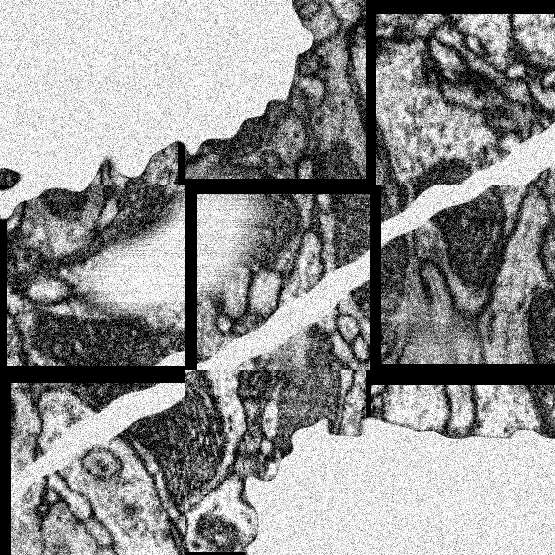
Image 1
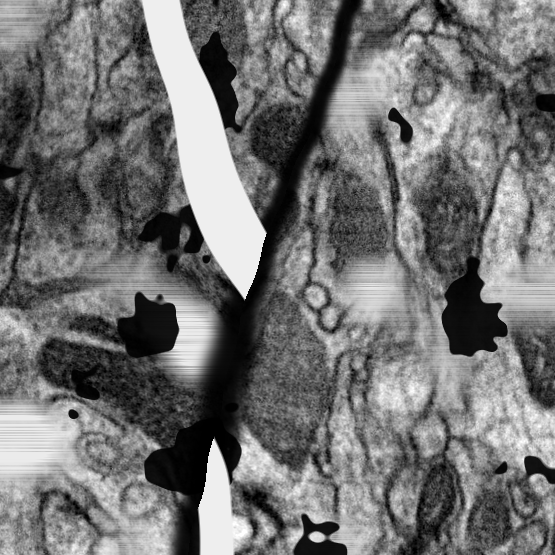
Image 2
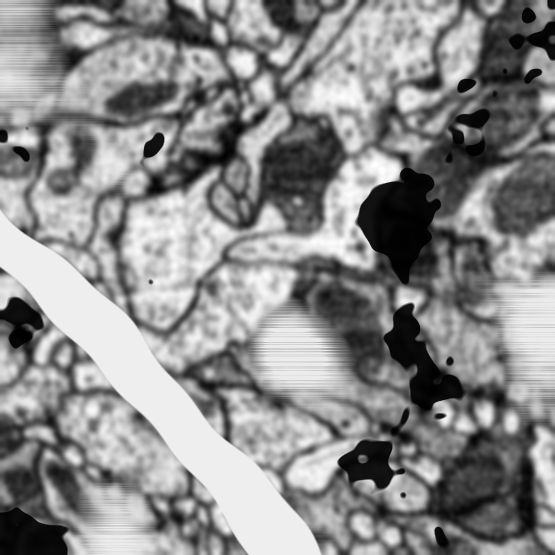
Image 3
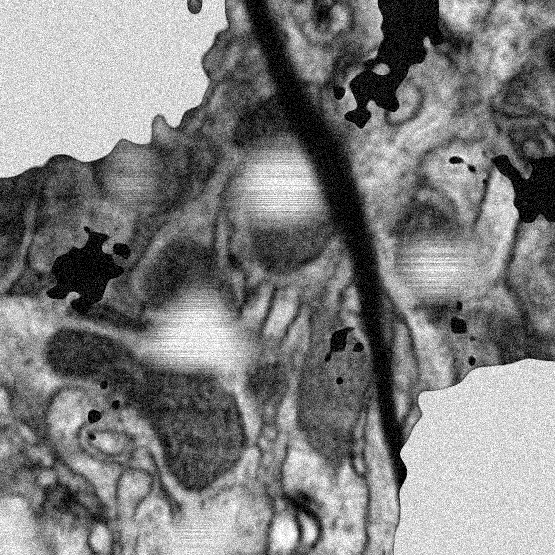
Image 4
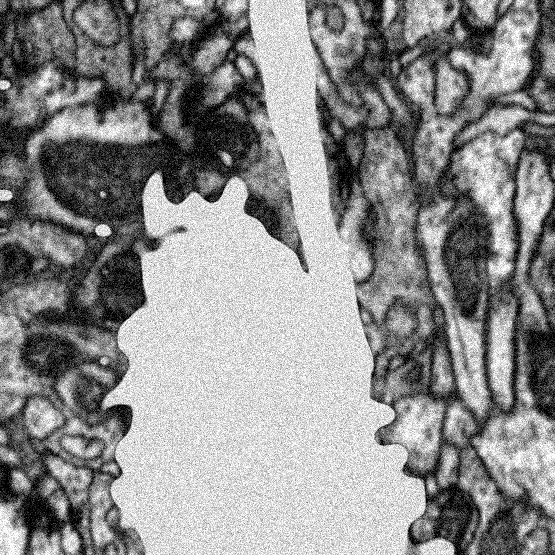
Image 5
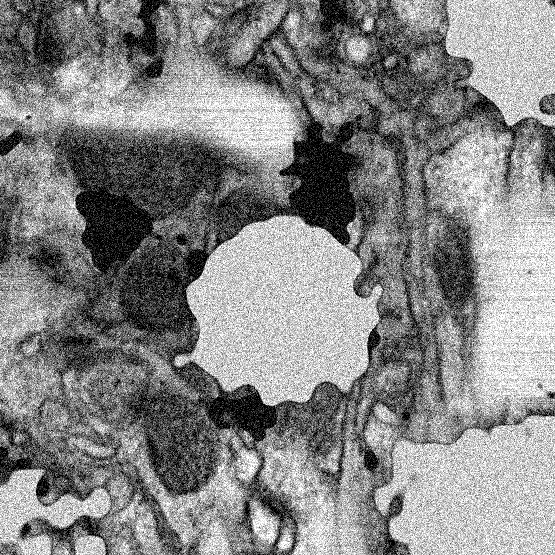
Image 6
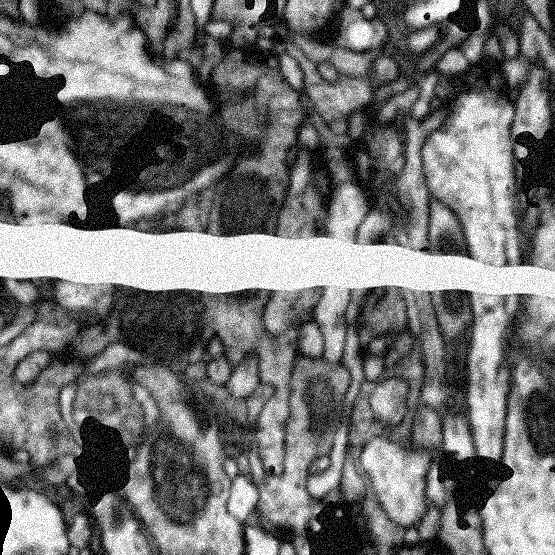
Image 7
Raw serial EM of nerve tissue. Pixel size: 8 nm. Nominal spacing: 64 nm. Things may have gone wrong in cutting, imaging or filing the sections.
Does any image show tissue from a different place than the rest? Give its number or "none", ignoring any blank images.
3

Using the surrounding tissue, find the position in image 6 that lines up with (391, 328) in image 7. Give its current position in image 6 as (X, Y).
(392, 310)

